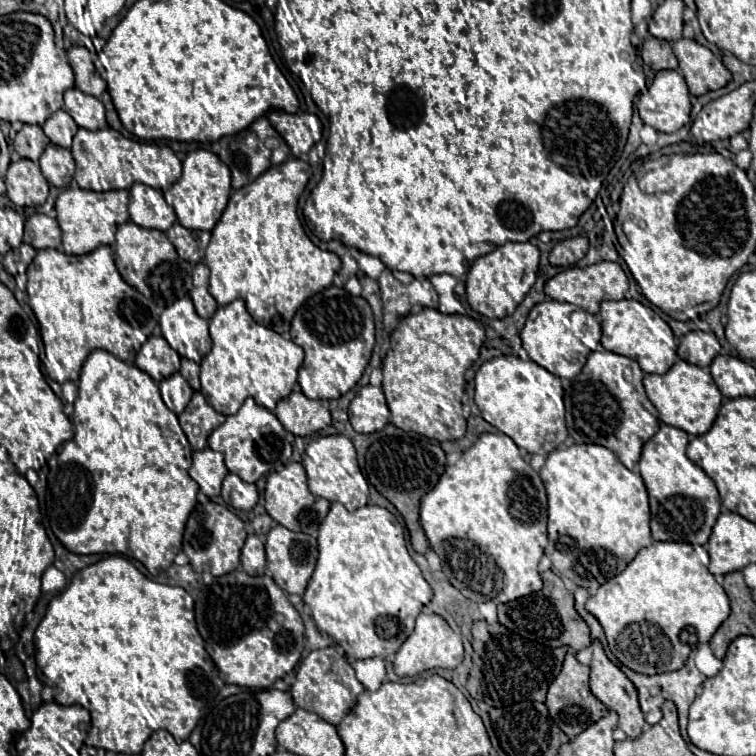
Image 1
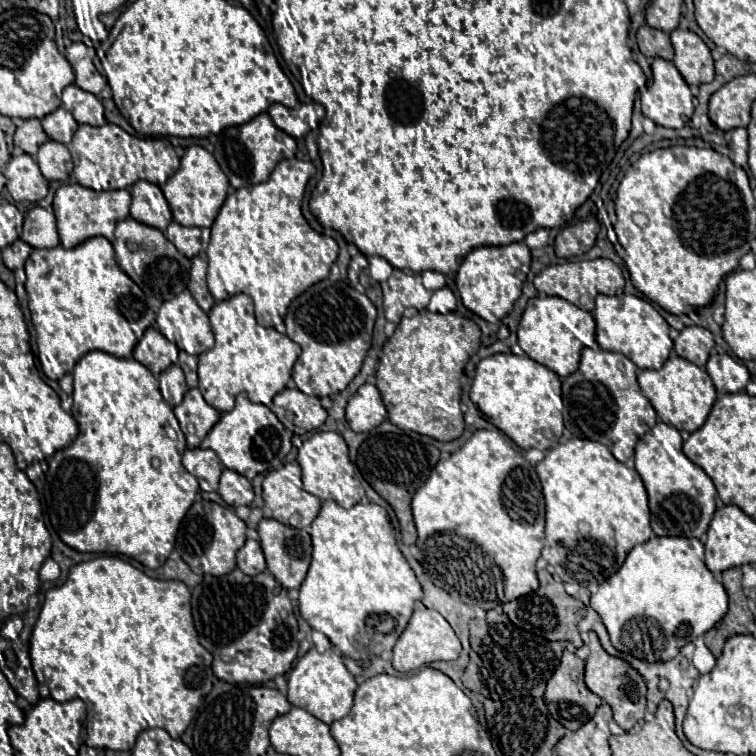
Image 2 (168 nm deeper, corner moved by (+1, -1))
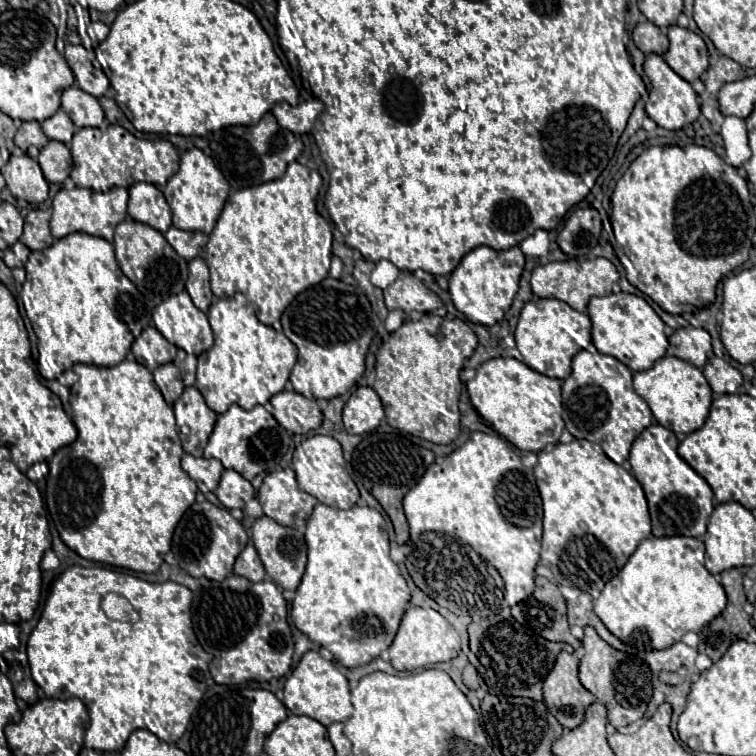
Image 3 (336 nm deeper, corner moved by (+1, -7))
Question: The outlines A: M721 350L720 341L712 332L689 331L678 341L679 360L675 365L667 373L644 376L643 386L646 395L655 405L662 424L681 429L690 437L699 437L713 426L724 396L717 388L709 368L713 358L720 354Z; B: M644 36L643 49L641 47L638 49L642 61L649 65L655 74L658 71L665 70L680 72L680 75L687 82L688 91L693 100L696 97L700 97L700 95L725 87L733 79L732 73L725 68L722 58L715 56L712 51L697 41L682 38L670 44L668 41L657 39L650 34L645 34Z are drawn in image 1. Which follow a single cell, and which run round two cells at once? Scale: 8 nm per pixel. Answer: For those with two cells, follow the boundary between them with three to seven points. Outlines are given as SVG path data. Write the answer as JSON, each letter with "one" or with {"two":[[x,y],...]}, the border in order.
{"A":{"two":[[679,359],[687,360],[690,363],[708,369]]},"B":{"two":[[672,44],[671,48],[677,59],[678,70]]}}

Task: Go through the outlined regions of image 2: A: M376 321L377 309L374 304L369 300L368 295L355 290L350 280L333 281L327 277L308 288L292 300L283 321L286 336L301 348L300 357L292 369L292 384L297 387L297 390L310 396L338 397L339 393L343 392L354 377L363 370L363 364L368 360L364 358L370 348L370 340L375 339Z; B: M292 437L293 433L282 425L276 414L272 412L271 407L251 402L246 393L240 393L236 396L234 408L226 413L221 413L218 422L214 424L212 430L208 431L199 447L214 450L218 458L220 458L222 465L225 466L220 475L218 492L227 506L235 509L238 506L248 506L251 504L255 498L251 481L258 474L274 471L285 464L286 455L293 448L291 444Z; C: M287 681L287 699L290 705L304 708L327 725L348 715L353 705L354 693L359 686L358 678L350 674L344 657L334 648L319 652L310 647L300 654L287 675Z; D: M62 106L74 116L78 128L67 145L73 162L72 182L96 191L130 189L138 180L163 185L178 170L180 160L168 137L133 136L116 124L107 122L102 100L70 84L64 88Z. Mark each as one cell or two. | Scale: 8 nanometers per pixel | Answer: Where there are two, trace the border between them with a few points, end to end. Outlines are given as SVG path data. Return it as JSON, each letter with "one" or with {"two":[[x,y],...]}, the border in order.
{"A":"one","B":{"two":[[225,468],[233,469],[251,480]]},"C":"one","D":{"two":[[107,123],[102,125],[81,123],[78,125]]}}

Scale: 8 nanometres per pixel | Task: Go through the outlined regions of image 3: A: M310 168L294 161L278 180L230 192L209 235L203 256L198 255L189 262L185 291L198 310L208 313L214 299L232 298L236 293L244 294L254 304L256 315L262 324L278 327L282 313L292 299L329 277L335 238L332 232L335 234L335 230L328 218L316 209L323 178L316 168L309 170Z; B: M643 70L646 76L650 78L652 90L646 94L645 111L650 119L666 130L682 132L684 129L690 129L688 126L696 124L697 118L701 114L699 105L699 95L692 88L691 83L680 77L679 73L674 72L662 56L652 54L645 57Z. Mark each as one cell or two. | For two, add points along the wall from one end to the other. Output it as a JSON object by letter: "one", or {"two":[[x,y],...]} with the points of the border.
{"A":{"two":[[203,255],[209,271],[209,285],[214,298]]},"B":"one"}

